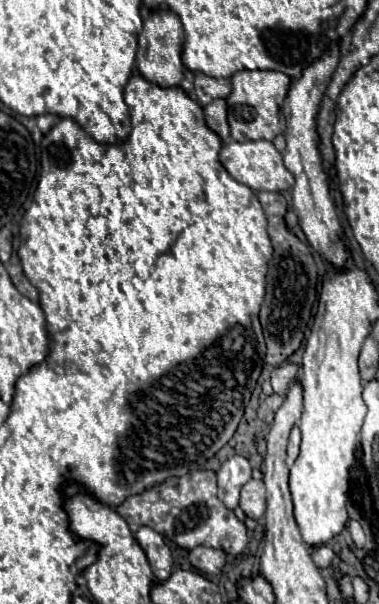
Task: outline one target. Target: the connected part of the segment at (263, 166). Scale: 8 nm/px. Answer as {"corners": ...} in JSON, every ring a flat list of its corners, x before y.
{"corners":[[230,141,220,151,220,161,226,171,238,181,256,191,286,191,294,187,294,175,284,167,280,151,272,141]]}

